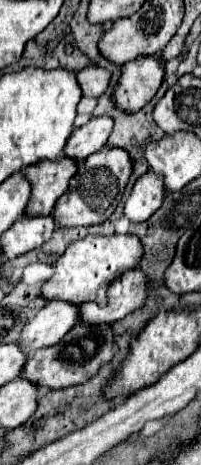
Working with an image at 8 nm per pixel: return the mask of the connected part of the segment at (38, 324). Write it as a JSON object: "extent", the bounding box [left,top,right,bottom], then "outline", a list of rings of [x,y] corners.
{"extent":[20,299,82,355],"outline":[[[52,299],[48,305],[36,313],[36,317],[24,327],[20,345],[28,355],[38,349],[56,345],[74,325],[82,321],[82,305],[72,305],[70,301]]]}

